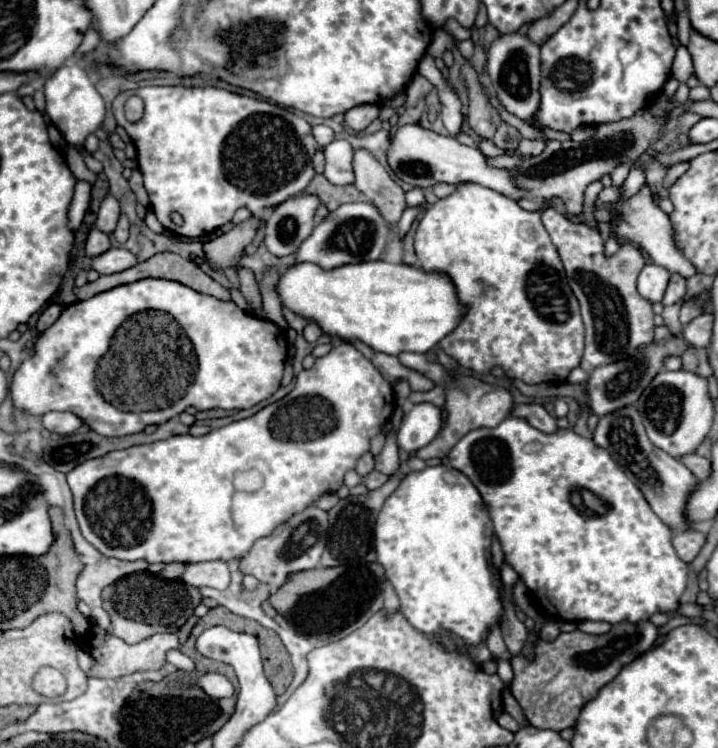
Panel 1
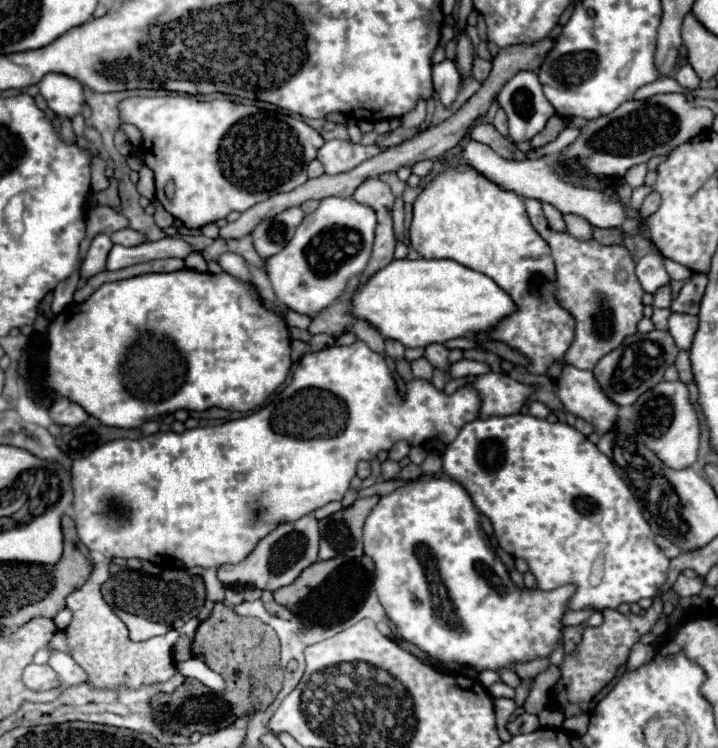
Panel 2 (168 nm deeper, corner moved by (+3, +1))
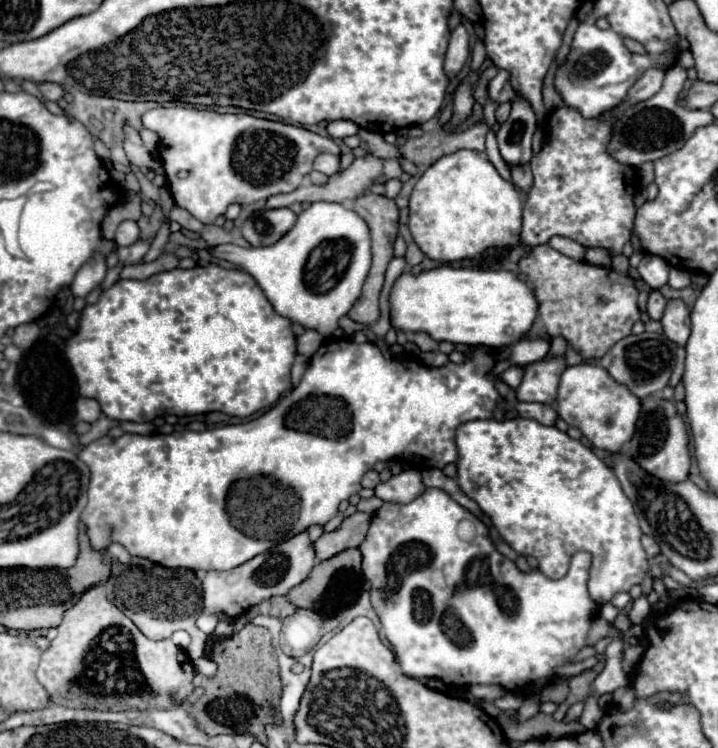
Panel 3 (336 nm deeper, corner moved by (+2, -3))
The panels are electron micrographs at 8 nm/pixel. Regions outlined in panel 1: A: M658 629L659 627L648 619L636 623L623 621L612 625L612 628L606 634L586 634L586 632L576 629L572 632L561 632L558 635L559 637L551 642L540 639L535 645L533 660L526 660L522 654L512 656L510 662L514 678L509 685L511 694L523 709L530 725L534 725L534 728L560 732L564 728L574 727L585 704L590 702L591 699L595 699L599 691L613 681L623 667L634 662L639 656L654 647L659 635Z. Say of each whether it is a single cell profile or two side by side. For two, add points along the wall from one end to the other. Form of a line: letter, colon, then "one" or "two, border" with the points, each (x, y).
A: one

